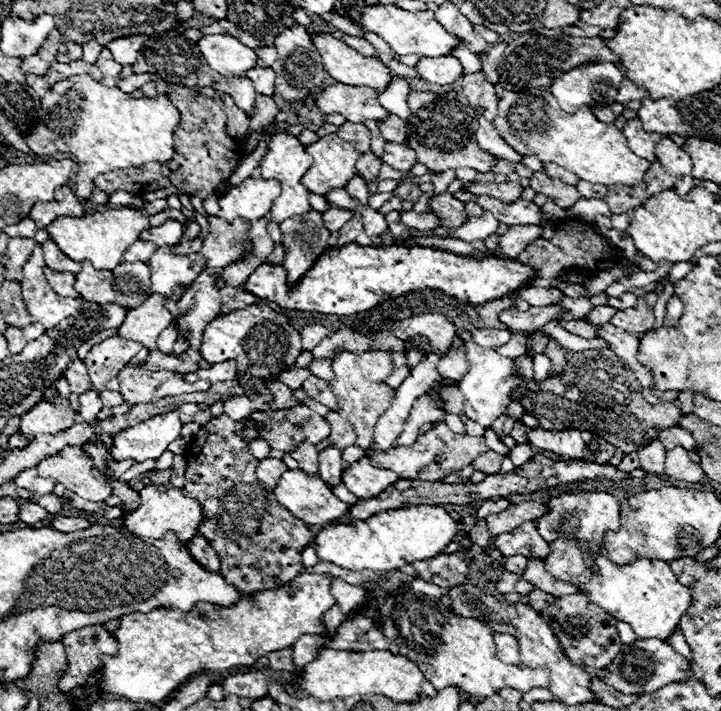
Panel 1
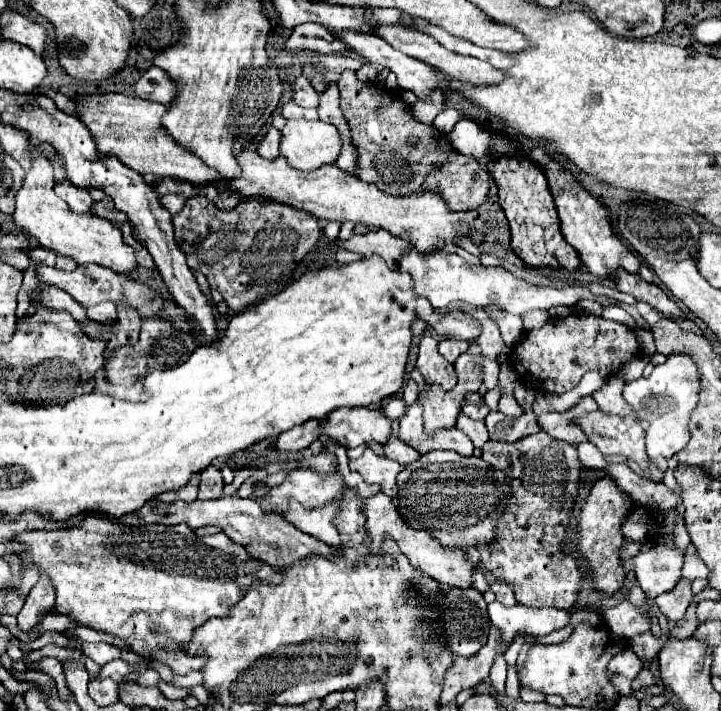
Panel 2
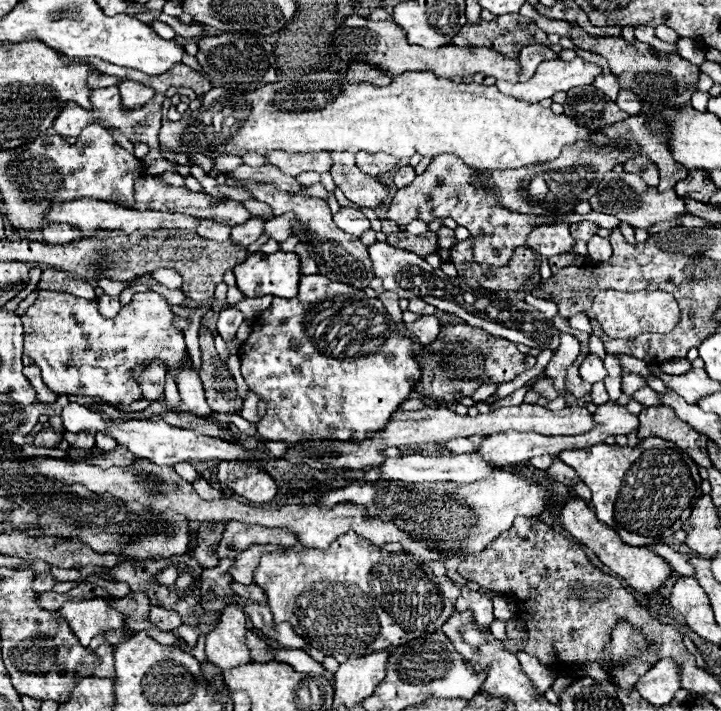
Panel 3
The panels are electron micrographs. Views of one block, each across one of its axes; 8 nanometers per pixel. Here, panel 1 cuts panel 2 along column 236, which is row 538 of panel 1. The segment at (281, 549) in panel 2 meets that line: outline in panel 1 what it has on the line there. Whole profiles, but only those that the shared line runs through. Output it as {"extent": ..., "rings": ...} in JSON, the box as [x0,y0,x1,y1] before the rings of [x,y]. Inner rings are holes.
{"extent":[496,522,550,558],"rings":[[[524,522],[524,526],[518,526],[508,534],[498,534],[496,546],[504,556],[536,554],[538,558],[546,558],[550,554],[550,544],[538,534],[534,522]]]}

